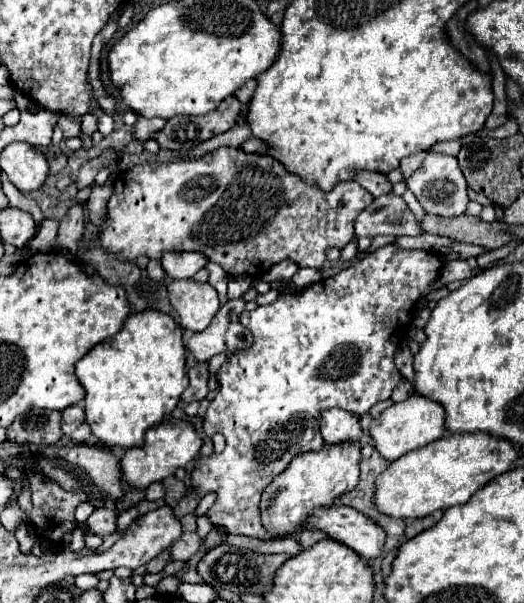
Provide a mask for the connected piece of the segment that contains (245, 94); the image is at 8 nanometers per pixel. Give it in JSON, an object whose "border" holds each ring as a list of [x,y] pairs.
{"border":[[[256,79],[248,81],[248,83],[240,89],[238,99],[240,99],[244,105],[248,105],[248,103],[250,103],[250,99],[252,99],[252,95],[254,95],[254,91],[256,91],[256,87],[258,87],[258,81],[256,81]]]}

